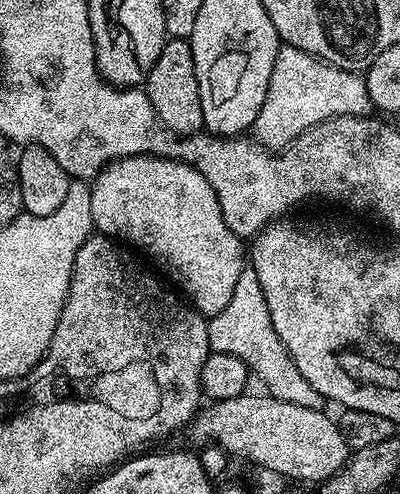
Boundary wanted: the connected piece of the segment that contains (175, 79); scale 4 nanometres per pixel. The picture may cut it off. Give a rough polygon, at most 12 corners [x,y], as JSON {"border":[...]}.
{"border":[[169,39],[146,91],[177,137],[204,128],[188,40]]}

